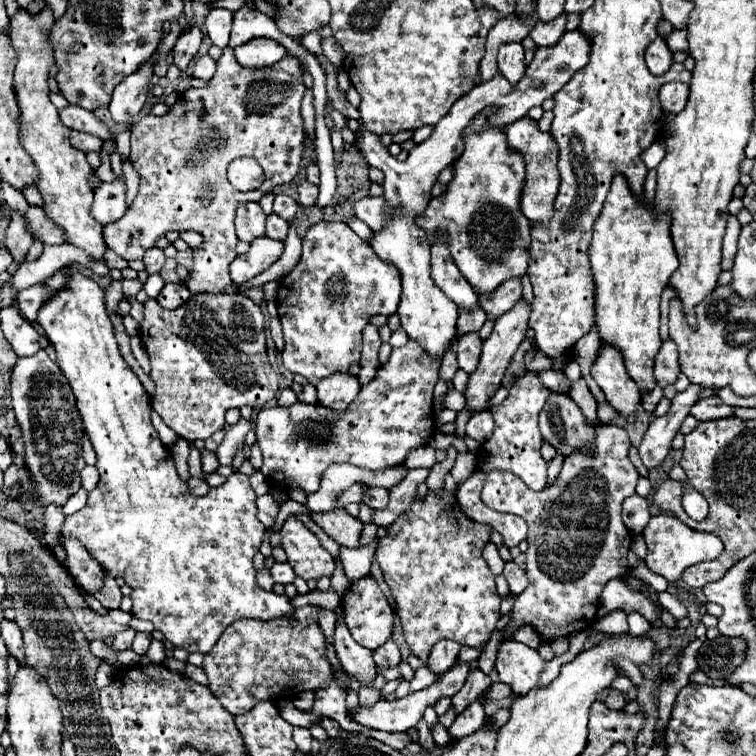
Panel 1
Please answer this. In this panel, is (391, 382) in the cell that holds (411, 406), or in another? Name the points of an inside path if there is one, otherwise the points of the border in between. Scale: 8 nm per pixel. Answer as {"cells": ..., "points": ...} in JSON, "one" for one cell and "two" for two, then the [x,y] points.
{"cells":"one","points":[[417,387],[416,374]]}

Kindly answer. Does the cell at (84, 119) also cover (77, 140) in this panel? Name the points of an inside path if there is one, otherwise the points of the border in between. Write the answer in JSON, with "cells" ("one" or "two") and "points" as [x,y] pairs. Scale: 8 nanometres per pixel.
{"cells":"two","points":[[72,131],[78,130],[95,135],[96,137],[101,138],[103,142]]}

